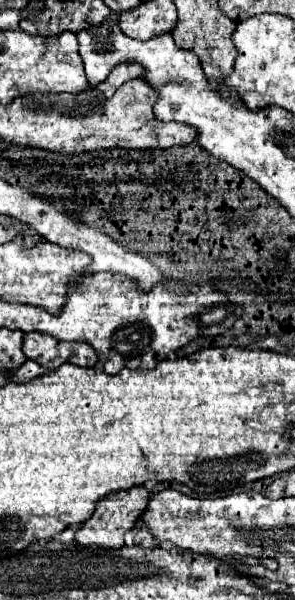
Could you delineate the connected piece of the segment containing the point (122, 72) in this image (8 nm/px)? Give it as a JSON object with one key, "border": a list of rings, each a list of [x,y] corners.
{"border":[[[123,62],[119,66],[115,66],[111,70],[111,74],[107,76],[107,80],[99,82],[99,86],[95,86],[95,90],[101,90],[107,98],[111,98],[115,94],[115,88],[119,88],[121,84],[133,80],[133,78],[139,78],[143,76],[143,66],[137,64],[137,62]]]}

